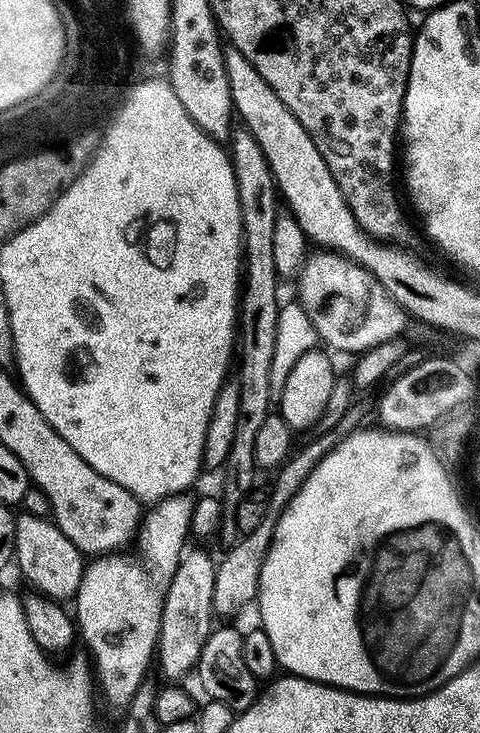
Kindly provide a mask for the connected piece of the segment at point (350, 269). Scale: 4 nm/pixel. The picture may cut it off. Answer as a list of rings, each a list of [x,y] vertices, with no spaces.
[[[336,251],[314,252],[300,268],[298,303],[309,316],[317,337],[323,342],[325,340],[329,349],[361,354],[405,335],[404,327],[410,323],[409,315],[384,291],[374,274]]]

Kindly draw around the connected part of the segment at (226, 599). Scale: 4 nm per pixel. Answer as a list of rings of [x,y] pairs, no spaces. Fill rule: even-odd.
[[[353,402],[349,410],[341,417],[341,421],[333,429],[324,431],[314,436],[314,440],[304,445],[300,450],[293,451],[287,460],[277,469],[276,478],[269,496],[266,496],[263,518],[258,522],[257,529],[245,533],[237,539],[229,548],[226,556],[217,563],[214,598],[212,599],[213,613],[217,616],[232,616],[244,606],[257,599],[260,588],[262,566],[265,564],[265,556],[272,544],[274,530],[281,514],[286,506],[293,500],[294,495],[306,482],[306,478],[313,472],[318,462],[338,447],[350,434],[359,431],[365,423],[364,410],[360,403]]]

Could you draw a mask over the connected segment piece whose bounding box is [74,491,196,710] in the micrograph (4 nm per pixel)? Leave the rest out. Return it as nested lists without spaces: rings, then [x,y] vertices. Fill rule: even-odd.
[[[191,491],[178,492],[174,495],[165,496],[164,499],[157,501],[151,508],[153,508],[149,513],[148,511],[143,515],[141,519],[140,531],[137,532],[137,538],[134,542],[134,548],[138,550],[138,557],[131,552],[119,552],[119,553],[109,553],[107,556],[100,556],[91,559],[86,565],[82,576],[82,582],[79,583],[79,590],[77,590],[74,597],[74,605],[76,604],[76,612],[74,608],[74,620],[77,625],[77,631],[81,641],[85,642],[90,654],[90,660],[92,663],[93,675],[101,694],[101,697],[105,698],[109,706],[112,708],[119,708],[119,710],[124,710],[127,708],[131,699],[135,696],[139,686],[146,679],[149,666],[153,665],[155,651],[156,651],[156,641],[160,637],[160,626],[161,626],[161,614],[164,609],[165,595],[168,593],[168,588],[170,582],[173,580],[174,571],[177,570],[177,566],[180,564],[180,559],[183,556],[186,545],[186,538],[190,536],[191,533],[191,517],[193,515],[194,503],[196,501],[195,495]]]

